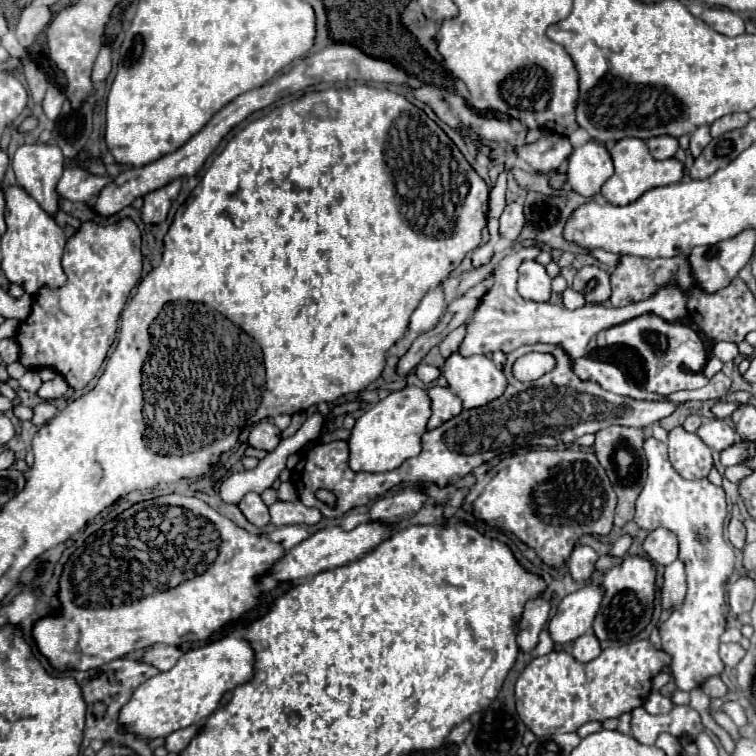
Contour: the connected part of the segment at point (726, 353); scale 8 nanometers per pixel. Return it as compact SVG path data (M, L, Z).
M720 341L712 347L712 355L716 355L722 363L726 361L732 361L736 355L738 355L738 347L734 343L726 343L726 341Z

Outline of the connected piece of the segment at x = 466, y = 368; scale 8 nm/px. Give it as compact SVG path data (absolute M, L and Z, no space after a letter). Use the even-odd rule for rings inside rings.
M454 353L446 359L444 377L448 387L460 397L464 409L488 405L506 389L504 373L496 369L486 355L462 357L460 353Z

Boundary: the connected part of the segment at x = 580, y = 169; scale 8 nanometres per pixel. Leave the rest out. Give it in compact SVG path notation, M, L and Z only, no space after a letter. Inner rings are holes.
M596 141L576 147L568 157L568 185L584 197L598 195L600 187L612 177L612 173L614 165L610 153Z

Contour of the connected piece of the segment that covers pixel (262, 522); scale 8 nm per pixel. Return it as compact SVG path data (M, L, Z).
M248 493L242 501L240 501L240 511L244 513L244 517L256 525L256 527L266 527L270 523L270 513L268 507L264 505L264 501L260 499L258 493Z

